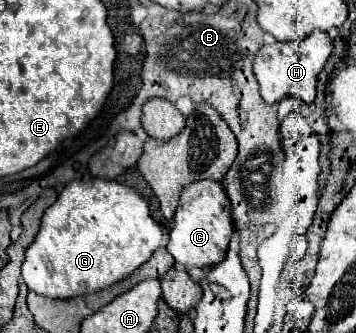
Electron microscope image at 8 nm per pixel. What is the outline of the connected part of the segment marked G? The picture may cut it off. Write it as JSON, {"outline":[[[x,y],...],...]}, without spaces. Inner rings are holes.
{"outline":[[[97,178],[73,180],[61,190],[57,202],[45,210],[41,230],[35,236],[35,242],[25,252],[23,280],[31,292],[45,298],[65,300],[93,294],[129,278],[153,256],[153,252],[161,244],[161,226],[151,218],[147,202],[133,188],[127,188],[119,182],[103,182]]]}

